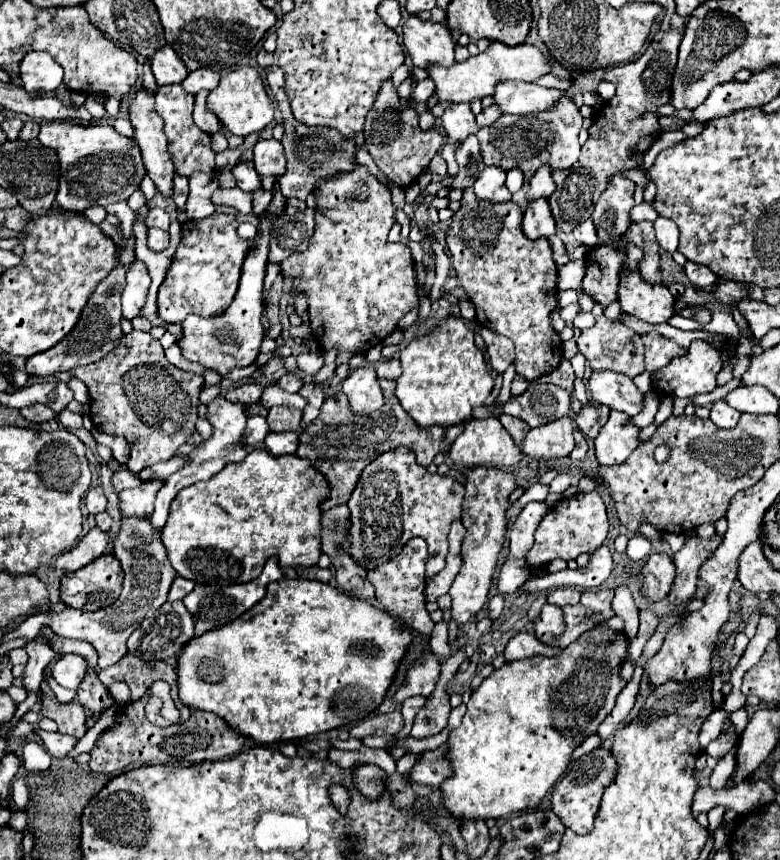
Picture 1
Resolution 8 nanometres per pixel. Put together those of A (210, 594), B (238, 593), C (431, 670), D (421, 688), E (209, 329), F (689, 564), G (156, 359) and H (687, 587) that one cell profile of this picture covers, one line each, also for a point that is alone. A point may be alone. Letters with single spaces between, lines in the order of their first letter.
A B
C D
E
F H
G

